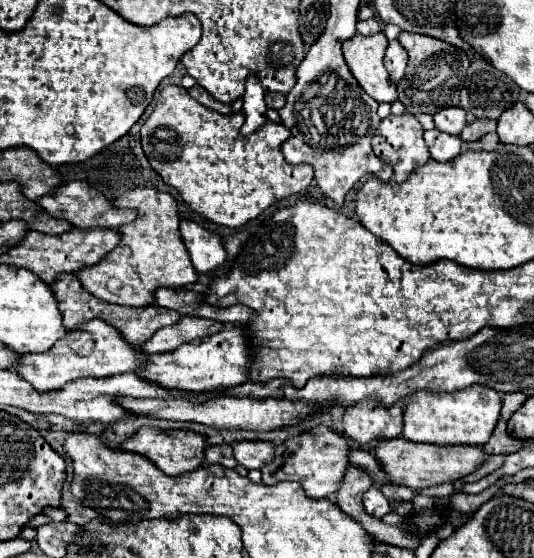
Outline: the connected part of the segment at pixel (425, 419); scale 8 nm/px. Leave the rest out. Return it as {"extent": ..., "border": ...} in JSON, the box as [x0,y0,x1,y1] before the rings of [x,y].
{"extent":[402,385,502,445],"border":[[[472,385],[454,393],[416,391],[404,409],[402,437],[414,443],[434,445],[484,445],[500,417],[502,395],[492,387]]]}

